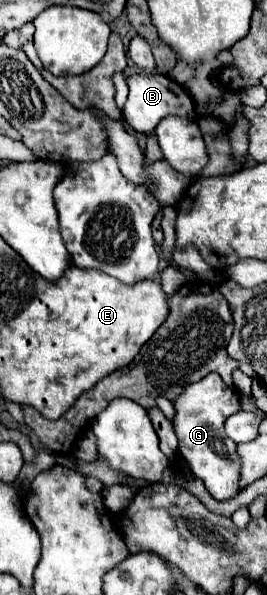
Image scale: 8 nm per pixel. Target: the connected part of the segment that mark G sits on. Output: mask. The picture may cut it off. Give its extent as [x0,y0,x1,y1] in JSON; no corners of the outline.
[172,373,240,501]

